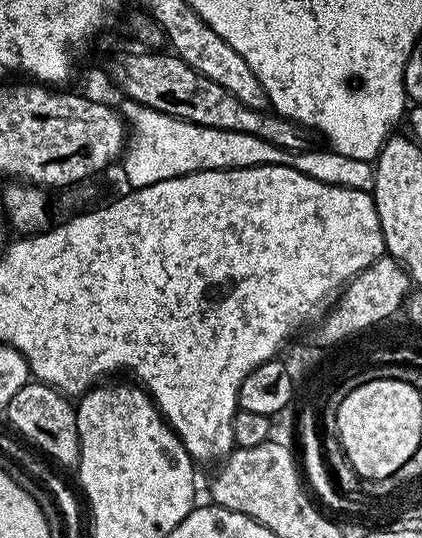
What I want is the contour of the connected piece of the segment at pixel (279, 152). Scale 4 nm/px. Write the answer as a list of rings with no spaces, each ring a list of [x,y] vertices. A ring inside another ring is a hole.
[[[127,97],[121,100],[121,103],[118,103],[118,110],[130,132],[122,156],[124,175],[128,178],[129,188],[154,185],[158,181],[182,177],[195,171],[227,171],[234,167],[261,167],[267,163],[282,163],[285,167],[298,169],[298,173],[306,173],[306,177],[314,177],[330,185],[359,191],[368,191],[371,188],[374,167],[369,161],[358,161],[354,157],[346,157],[331,149],[323,149],[324,151],[309,149],[289,153],[250,133],[194,125],[185,119],[158,113],[158,109],[150,109]]]

